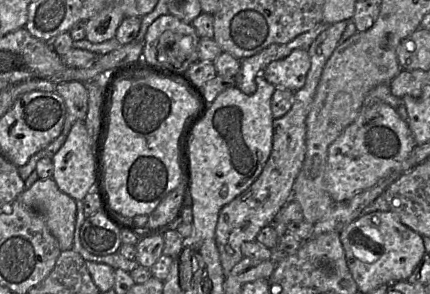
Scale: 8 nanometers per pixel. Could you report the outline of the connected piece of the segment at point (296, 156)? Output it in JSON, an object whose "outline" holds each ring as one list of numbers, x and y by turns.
{"outline":[[340,21,330,25,311,44,308,49,311,65,305,85,294,92,293,104,289,112,283,117,273,120,272,150,261,174,245,191,226,204,219,212,215,229,215,241,225,278,229,275,234,265,242,260,242,244,256,240,259,231,263,227,273,224,279,210,287,201,293,199,293,184,302,168,306,153,306,118,323,68,340,44,347,22]]}

